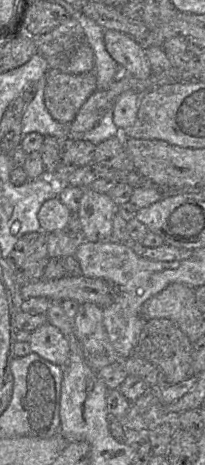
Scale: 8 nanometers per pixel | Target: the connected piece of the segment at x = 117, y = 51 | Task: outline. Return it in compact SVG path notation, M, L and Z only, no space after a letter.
M106 29L104 43L108 53L119 65L121 75L138 79L150 77L152 69L144 48L132 37L120 31Z

